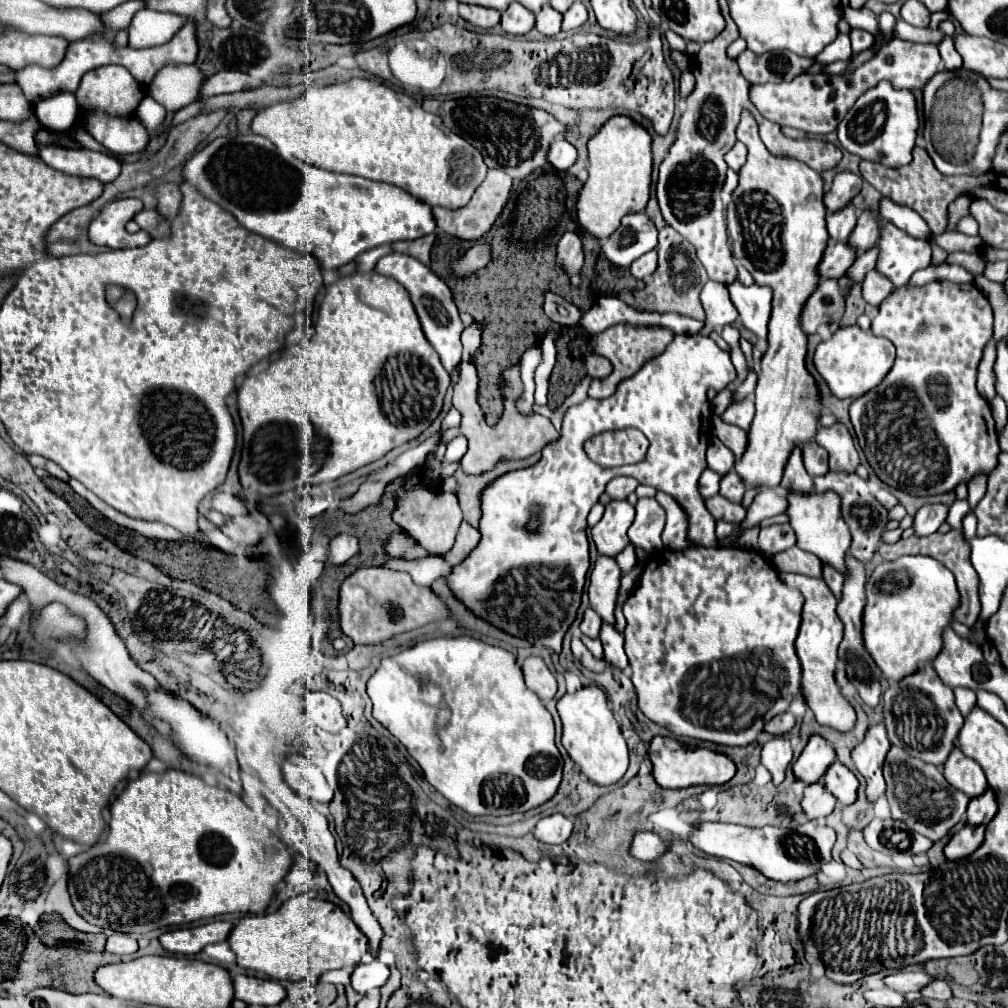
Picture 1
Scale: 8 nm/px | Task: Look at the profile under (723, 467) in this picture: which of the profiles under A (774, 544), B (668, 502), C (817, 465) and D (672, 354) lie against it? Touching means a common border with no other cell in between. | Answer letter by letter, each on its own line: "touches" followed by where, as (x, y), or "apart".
A: apart
B: apart
C: apart
D: touches (705, 455)

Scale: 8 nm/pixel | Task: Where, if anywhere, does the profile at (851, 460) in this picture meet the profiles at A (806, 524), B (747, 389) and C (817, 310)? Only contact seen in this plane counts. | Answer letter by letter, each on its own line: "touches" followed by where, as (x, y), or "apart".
A: apart
B: apart
C: apart

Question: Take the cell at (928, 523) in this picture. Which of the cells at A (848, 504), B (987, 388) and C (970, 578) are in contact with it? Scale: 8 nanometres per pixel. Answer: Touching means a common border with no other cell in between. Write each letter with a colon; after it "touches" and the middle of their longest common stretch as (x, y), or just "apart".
A: apart
B: apart
C: touches (925, 535)

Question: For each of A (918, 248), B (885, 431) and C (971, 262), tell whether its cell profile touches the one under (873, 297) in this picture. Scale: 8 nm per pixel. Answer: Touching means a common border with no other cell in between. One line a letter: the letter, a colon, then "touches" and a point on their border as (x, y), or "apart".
A: touches (885, 276)
B: touches (884, 299)
C: apart

